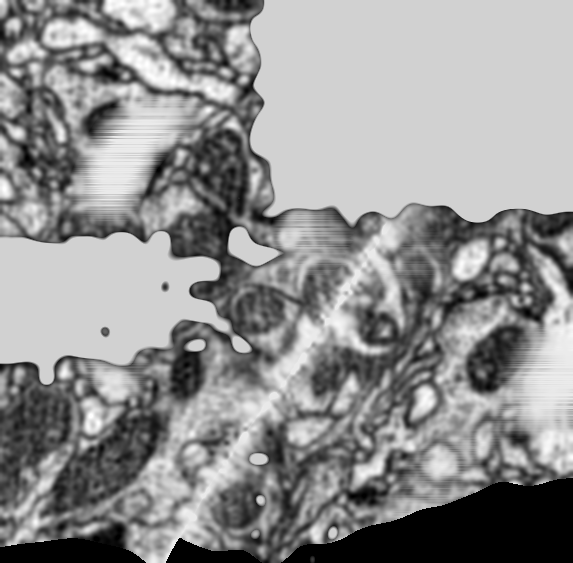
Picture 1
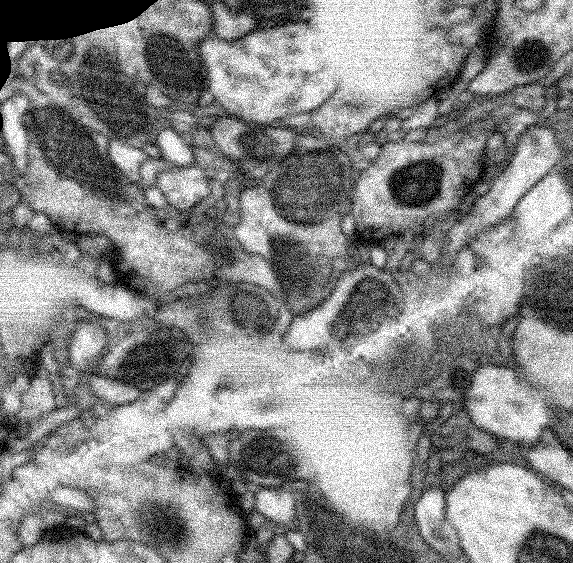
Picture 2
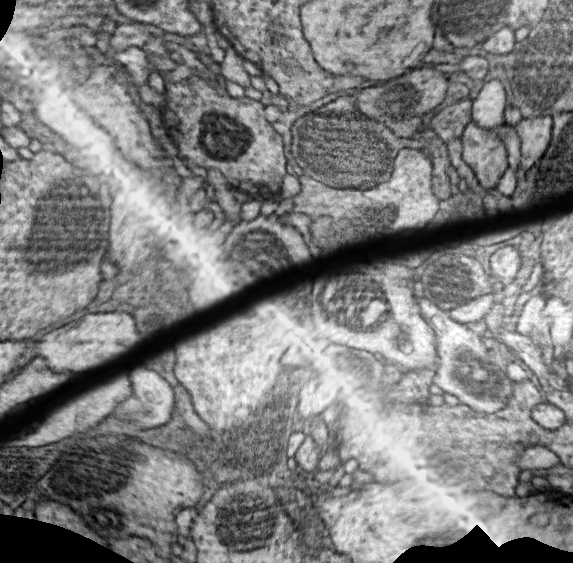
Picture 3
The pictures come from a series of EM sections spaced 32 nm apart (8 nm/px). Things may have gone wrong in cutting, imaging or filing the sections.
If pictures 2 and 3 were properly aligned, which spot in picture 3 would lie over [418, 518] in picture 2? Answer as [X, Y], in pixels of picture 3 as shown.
[169, 400]

